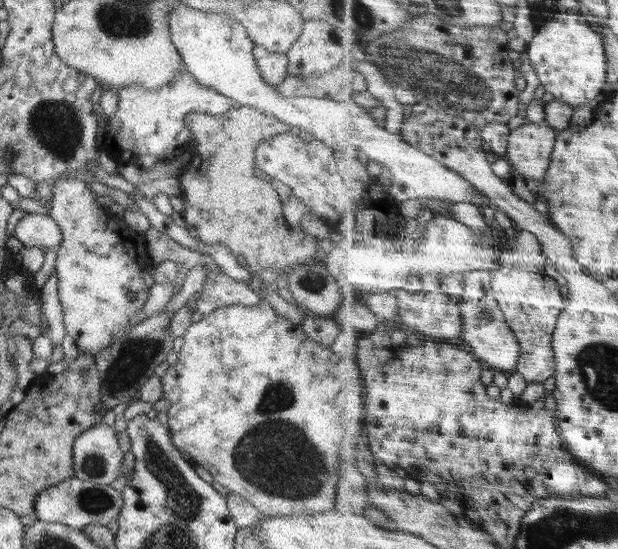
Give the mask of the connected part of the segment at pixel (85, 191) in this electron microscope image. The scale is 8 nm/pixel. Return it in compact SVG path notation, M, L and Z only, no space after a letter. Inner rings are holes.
M57 178L53 183L48 215L59 226L63 236L54 270L57 273L57 282L52 289L63 307L66 334L76 342L79 354L90 356L94 360L100 350L106 349L115 339L137 324L132 318L145 308L150 296L150 287L145 283L145 278L146 270L151 265L145 255L143 235L132 231L117 214L111 214L109 210L99 206L96 195L86 182L77 178ZM128 292L137 293L133 302L127 297Z

